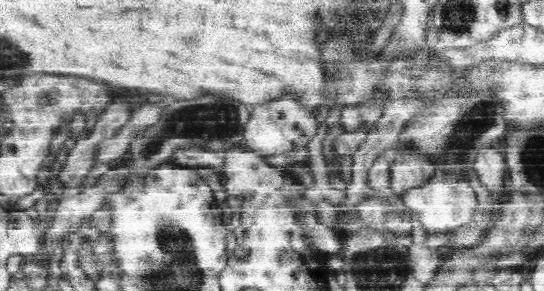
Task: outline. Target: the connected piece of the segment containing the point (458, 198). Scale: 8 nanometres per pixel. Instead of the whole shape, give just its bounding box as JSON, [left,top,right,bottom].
[401,179,477,233]

